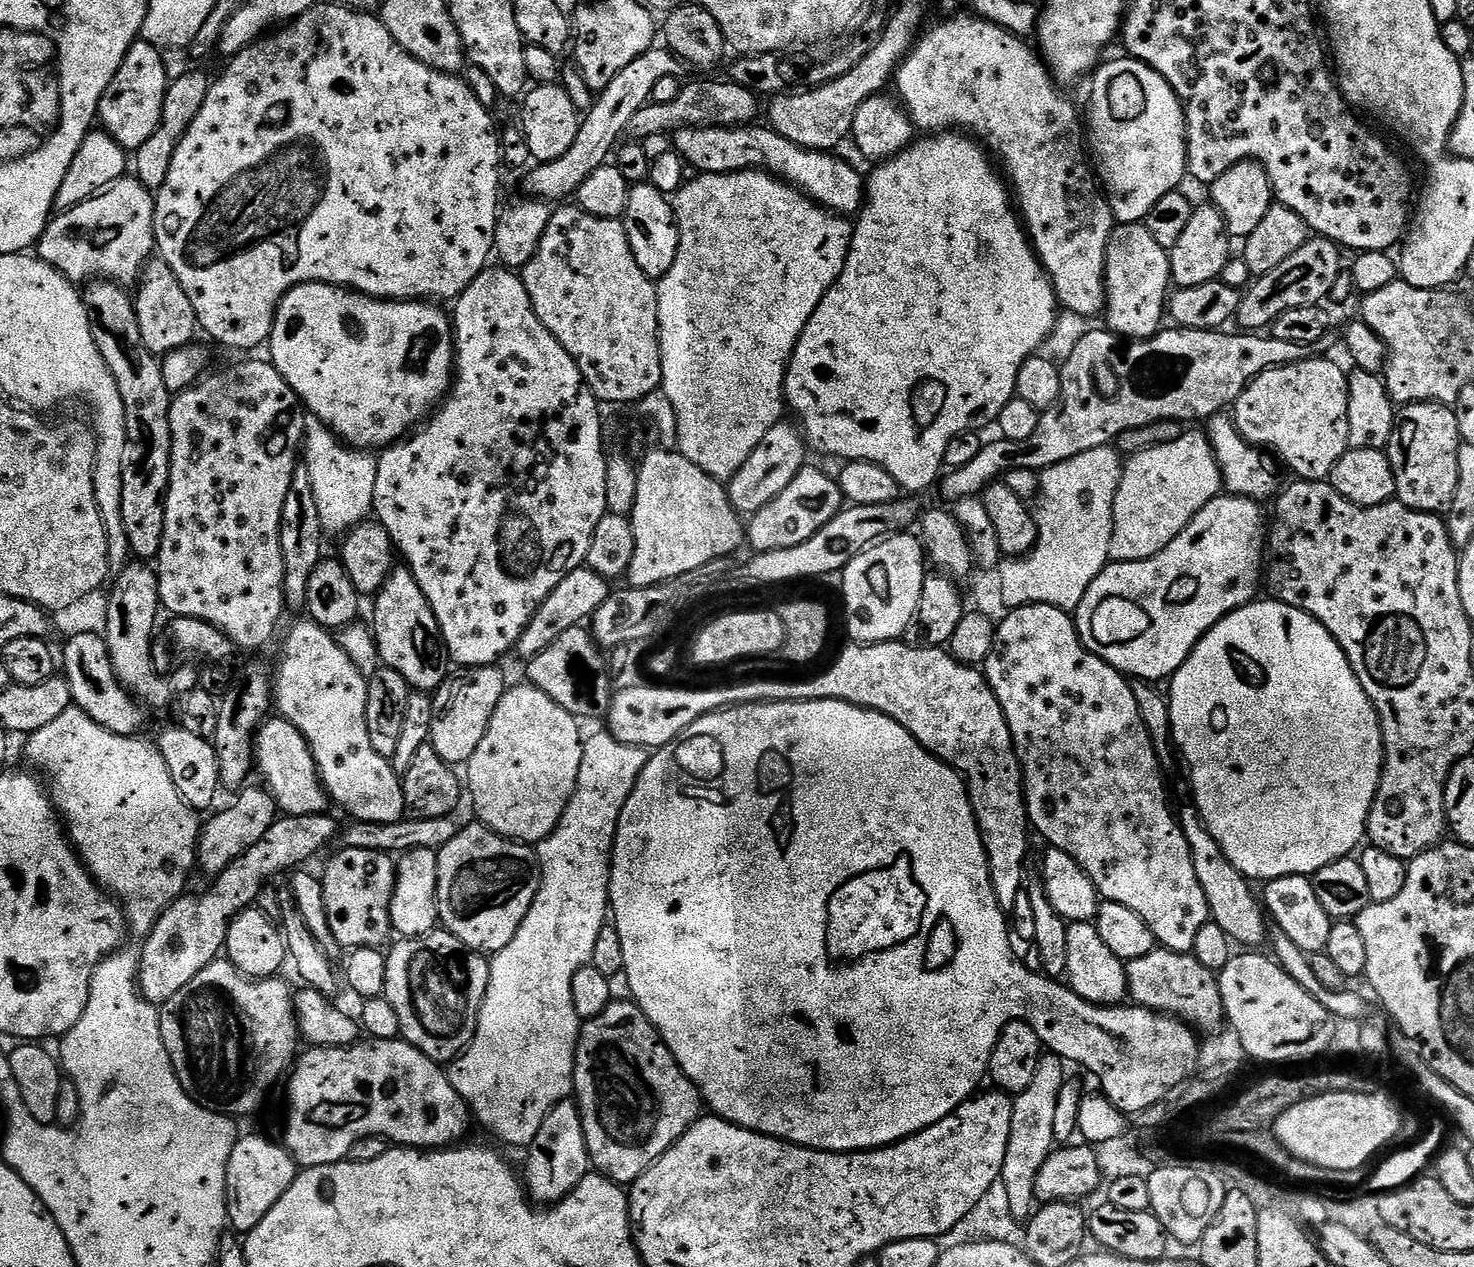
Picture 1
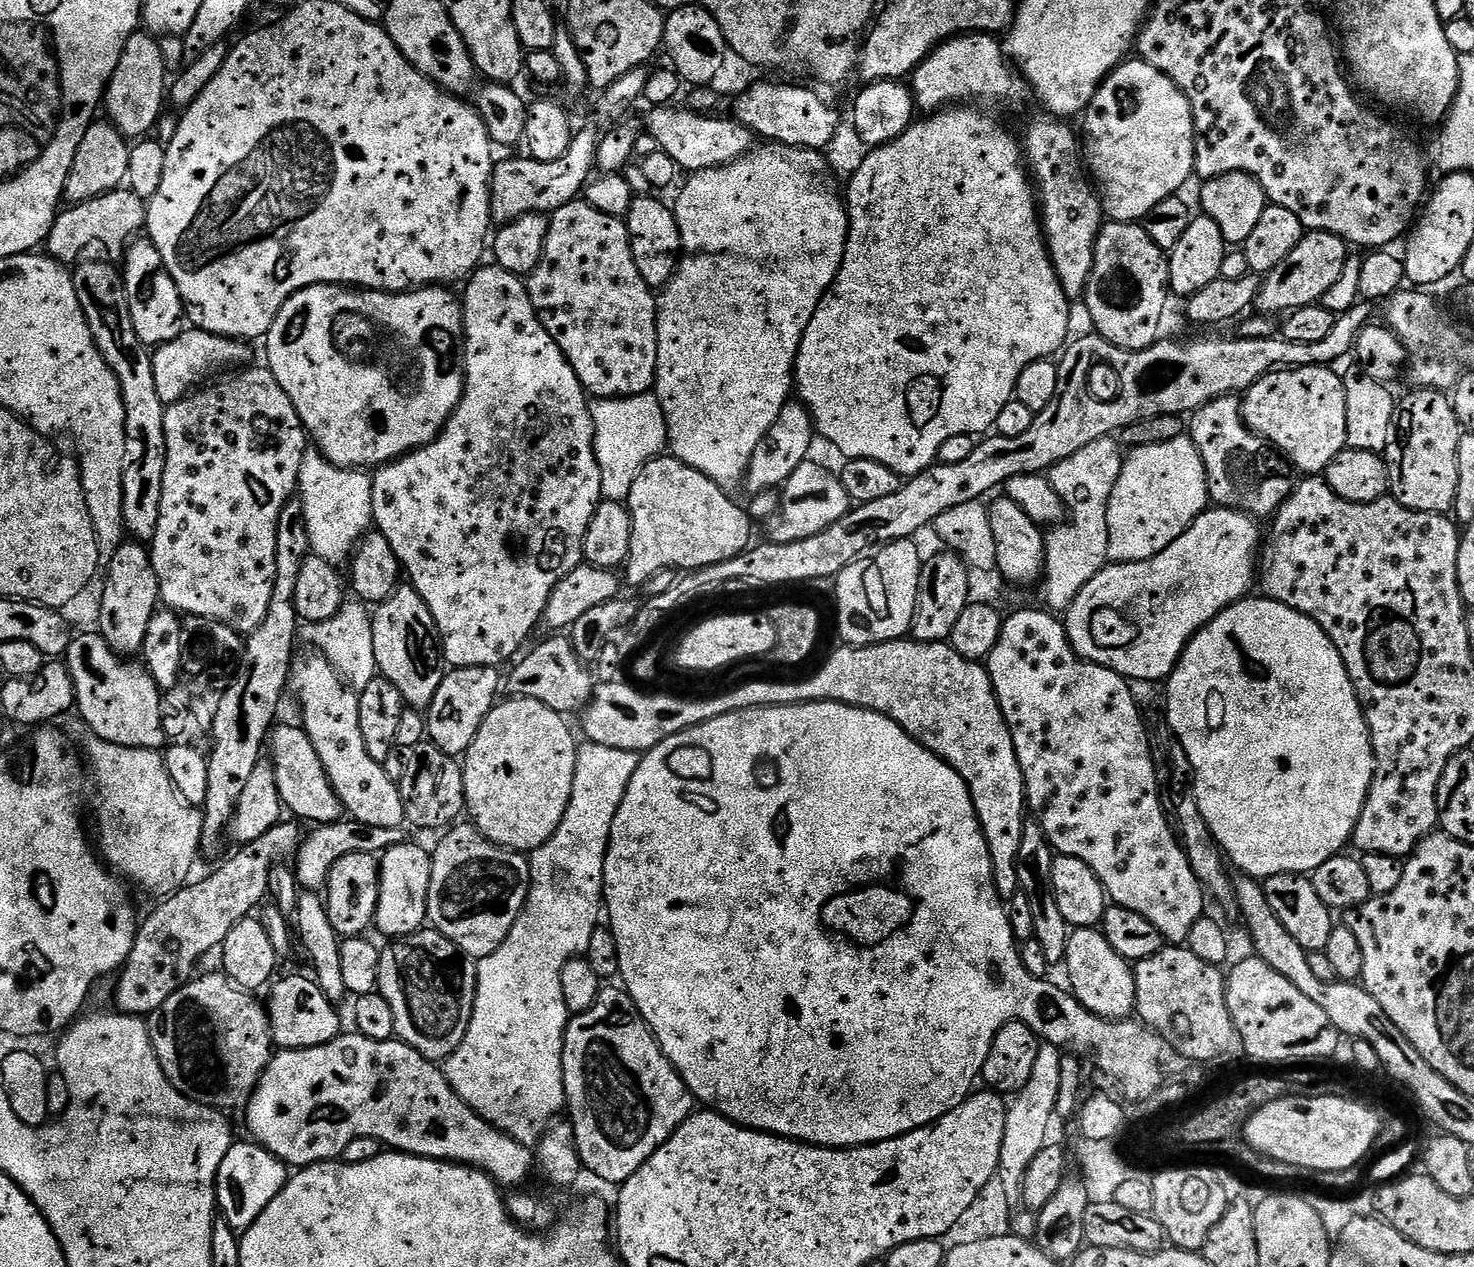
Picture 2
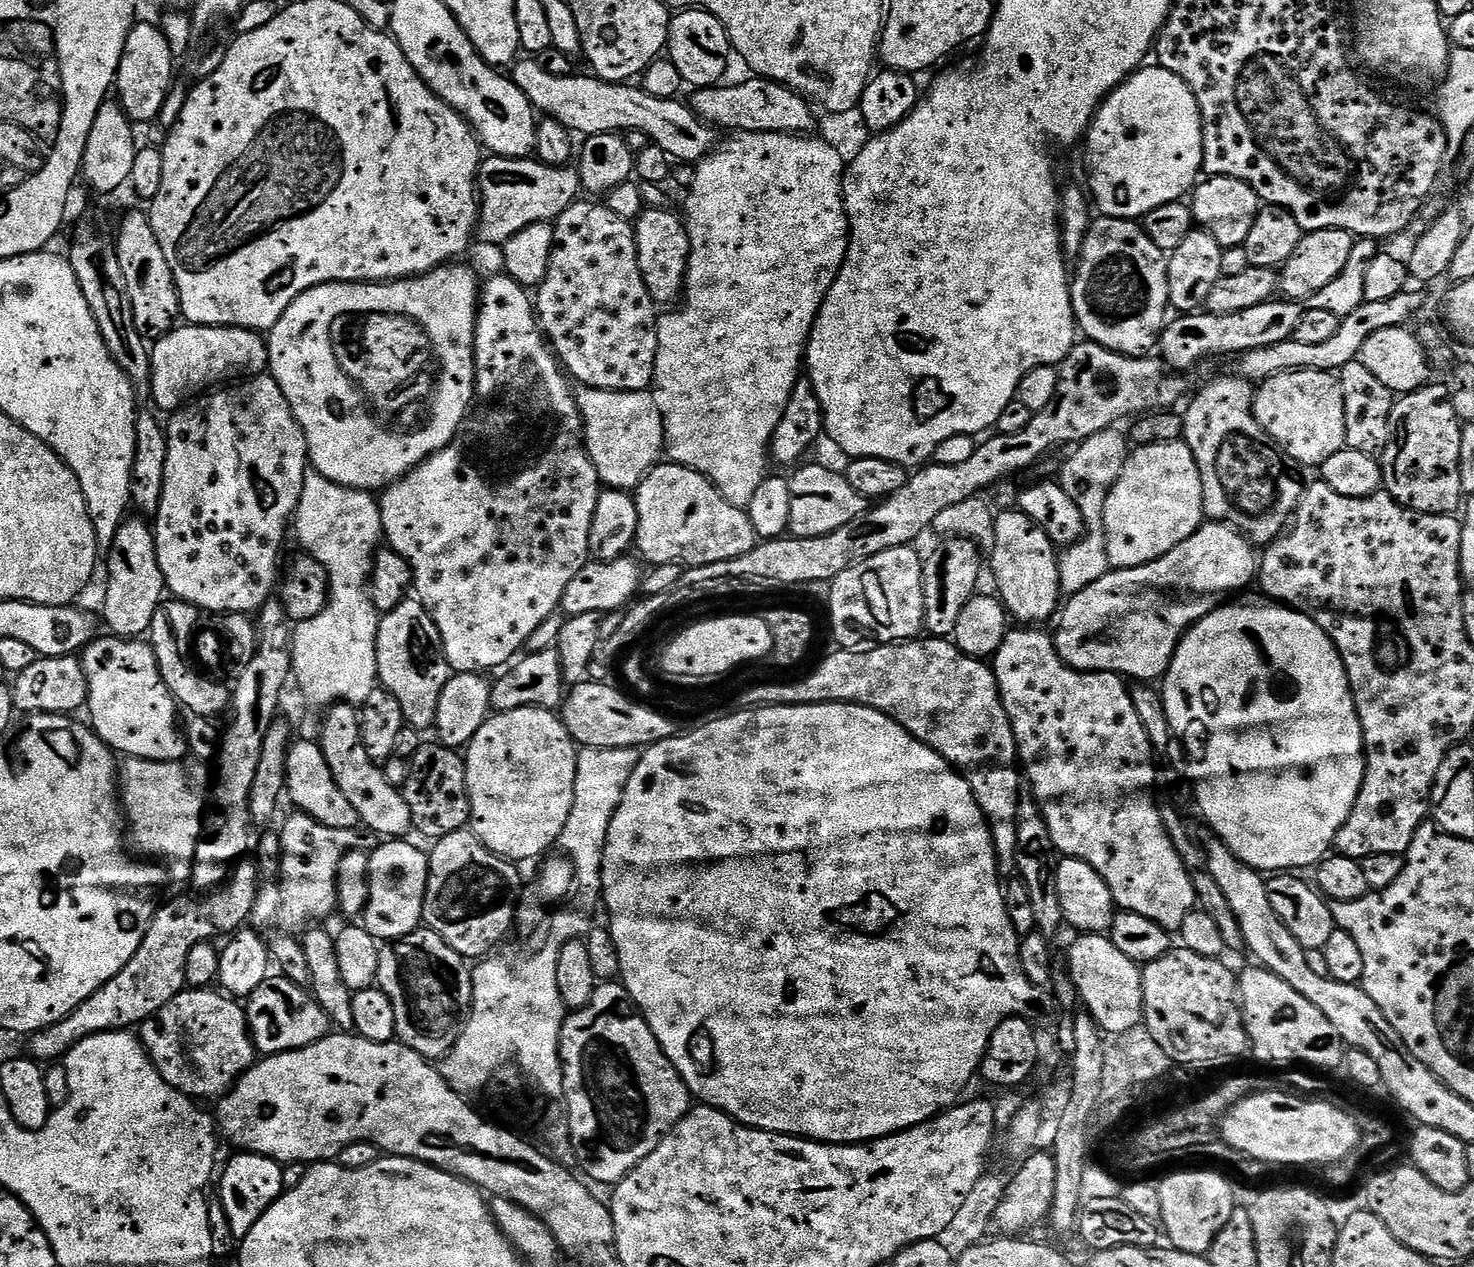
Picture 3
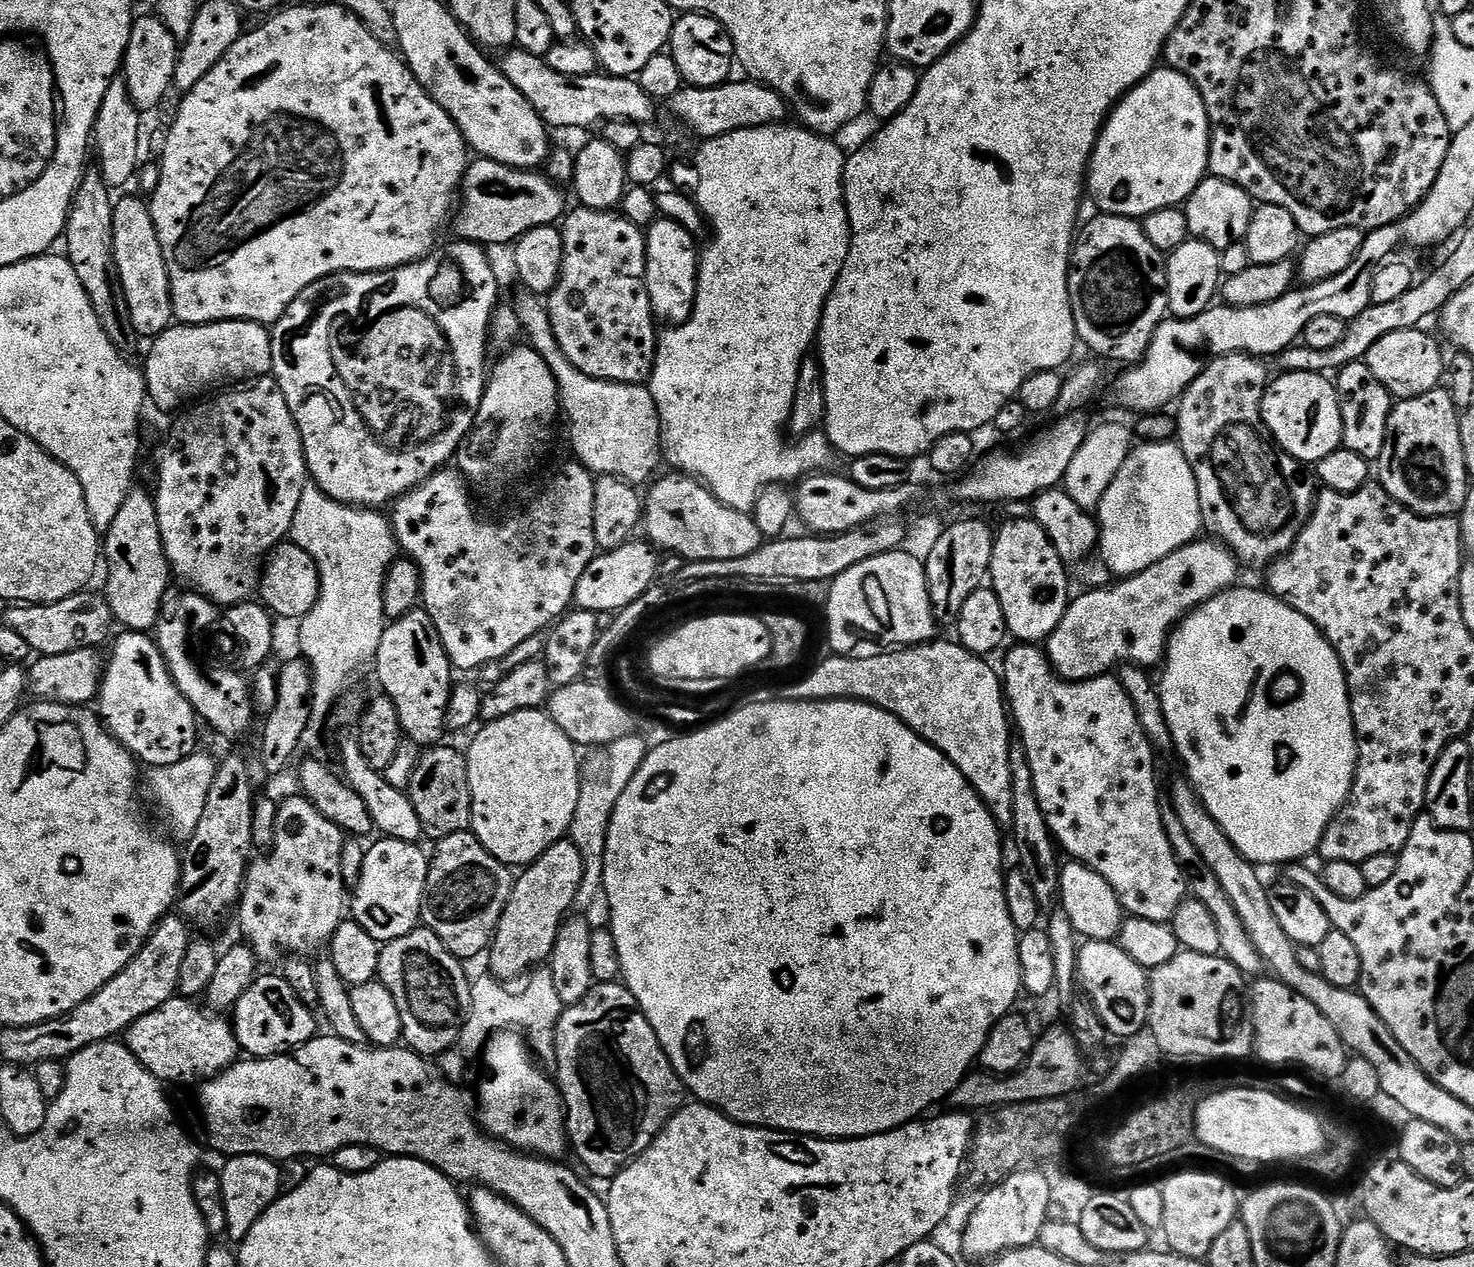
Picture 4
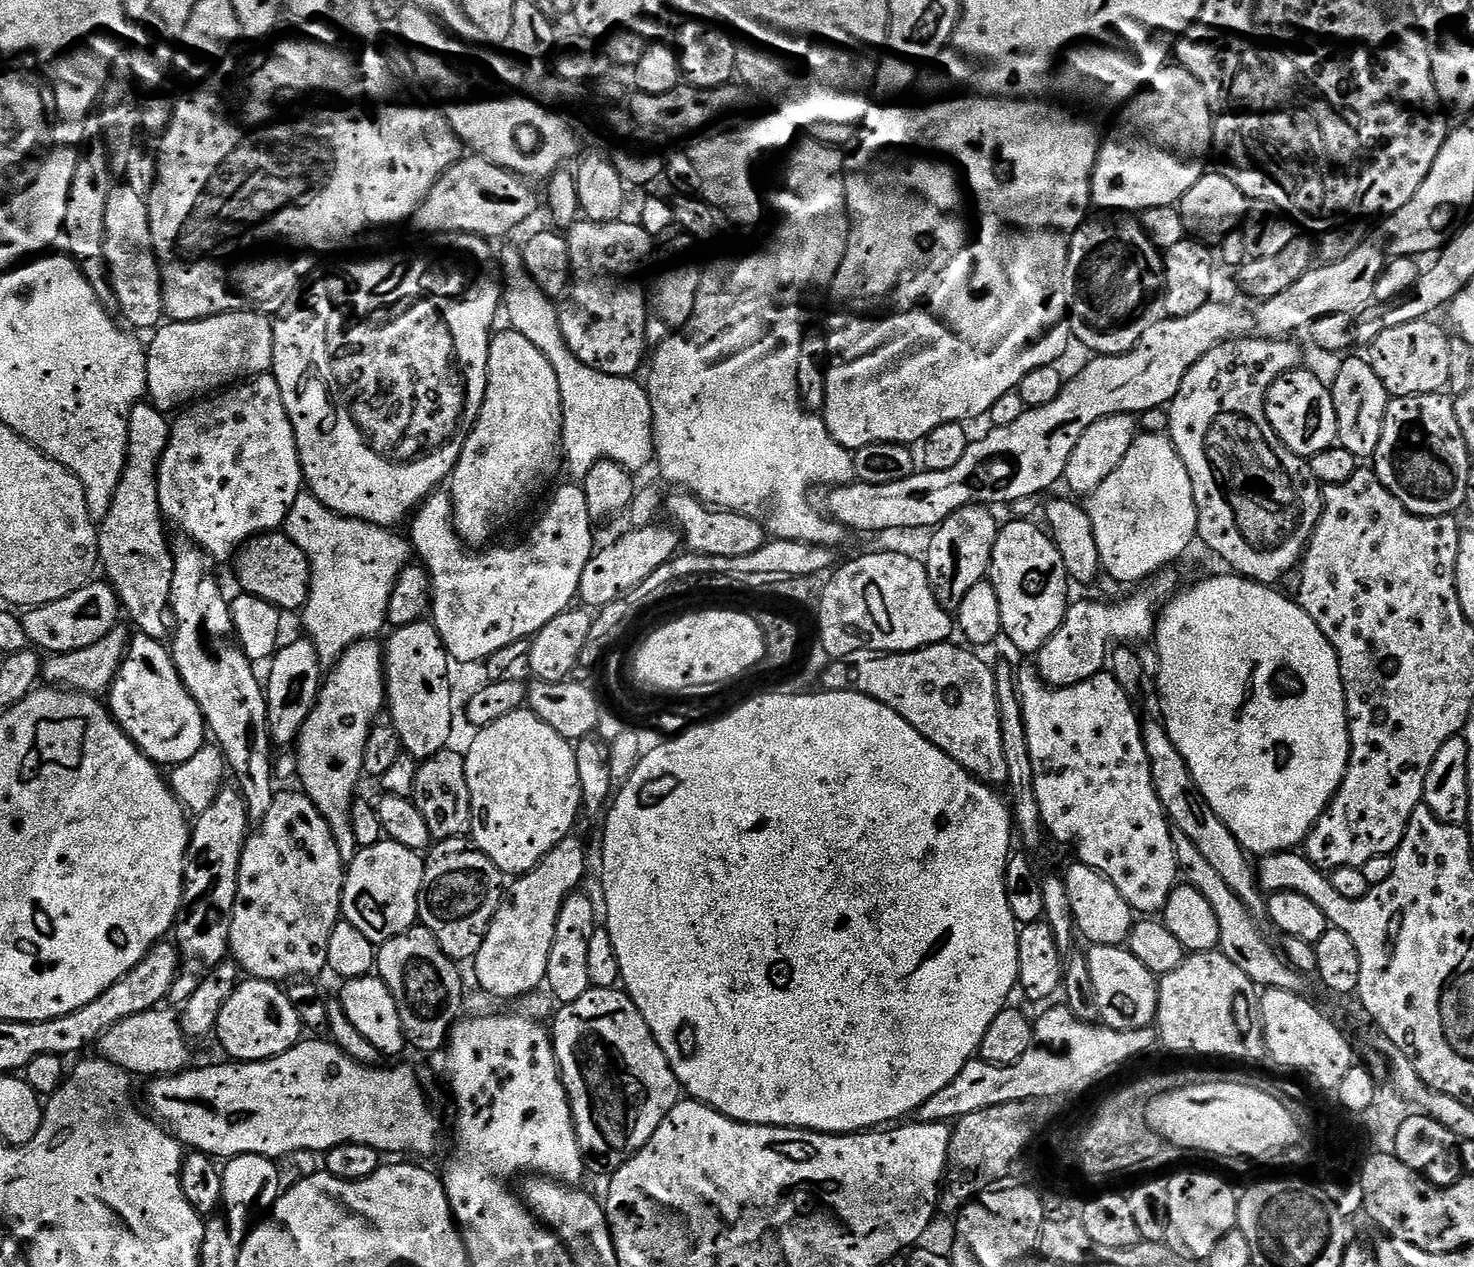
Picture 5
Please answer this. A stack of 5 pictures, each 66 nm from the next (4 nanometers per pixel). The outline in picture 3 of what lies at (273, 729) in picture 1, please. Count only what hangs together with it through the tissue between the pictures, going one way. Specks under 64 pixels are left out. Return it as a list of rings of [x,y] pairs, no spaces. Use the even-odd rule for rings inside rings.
[[[297,739],[288,750],[286,762],[286,796],[296,803],[295,807],[310,818],[322,822],[322,826],[330,826],[340,830],[356,830],[361,827],[358,810],[346,799],[346,794],[338,790],[338,782],[334,782],[334,774],[324,757],[324,751],[315,740]]]

